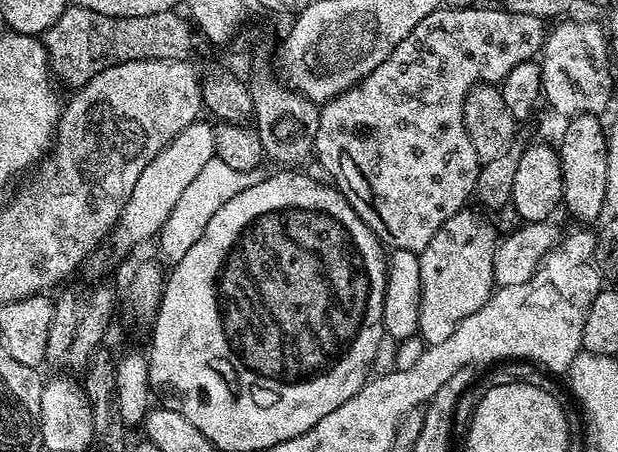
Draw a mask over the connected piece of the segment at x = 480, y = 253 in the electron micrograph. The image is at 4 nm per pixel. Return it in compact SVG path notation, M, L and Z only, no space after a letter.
M481 210L458 211L440 229L436 237L420 252L420 321L418 335L426 345L440 345L452 337L456 325L464 317L472 317L490 300L496 290L494 282L494 254L500 242L500 235L485 219Z

